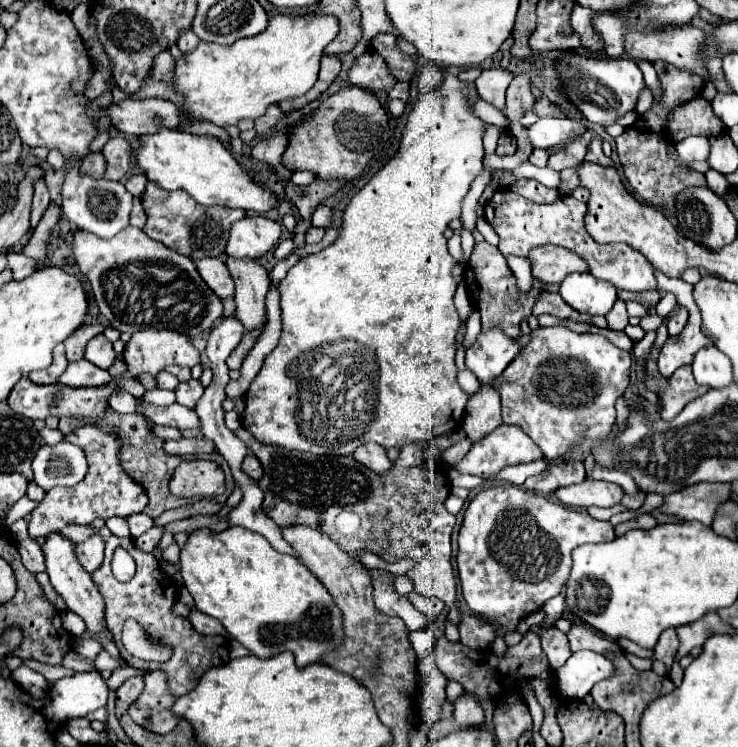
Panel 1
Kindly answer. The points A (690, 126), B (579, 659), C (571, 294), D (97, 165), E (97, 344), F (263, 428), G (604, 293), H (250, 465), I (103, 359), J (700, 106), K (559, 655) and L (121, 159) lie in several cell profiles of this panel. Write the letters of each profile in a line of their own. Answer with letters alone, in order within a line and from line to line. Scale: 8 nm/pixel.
A J
B
C G
D
E I
F
H
K
L

